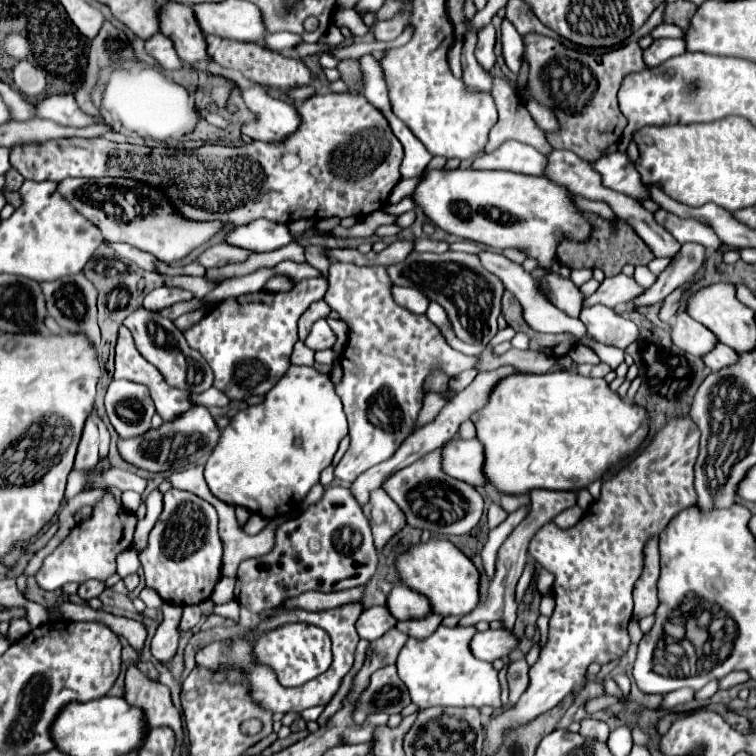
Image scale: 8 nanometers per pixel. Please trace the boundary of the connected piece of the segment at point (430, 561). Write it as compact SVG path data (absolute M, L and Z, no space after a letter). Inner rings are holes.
M450 540L420 542L400 554L396 566L402 582L430 600L434 614L464 616L470 614L480 602L480 572L472 564L472 560L464 552L460 552Z

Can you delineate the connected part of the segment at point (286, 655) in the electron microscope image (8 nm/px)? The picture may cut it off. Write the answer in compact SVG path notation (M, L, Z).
M286 624L280 626L272 632L268 632L268 636L264 634L258 644L256 644L256 656L264 662L270 664L276 674L278 680L282 682L282 686L302 686L308 680L320 676L322 672L328 670L330 662L332 662L332 652L330 652L330 638L322 628L310 626L310 624Z

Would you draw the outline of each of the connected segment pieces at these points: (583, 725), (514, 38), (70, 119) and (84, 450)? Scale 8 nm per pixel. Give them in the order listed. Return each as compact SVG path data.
M584 718L580 722L580 734L582 736L592 736L596 740L606 740L610 734L610 728L606 722L596 720L596 718Z
M508 20L502 22L502 48L504 48L504 60L508 68L518 76L522 66L524 44L522 44L522 36L516 32L516 28Z
M64 94L64 96L48 96L40 104L36 104L36 116L52 120L60 126L74 126L74 128L84 128L92 126L98 122L98 118L88 116L82 112L74 100L74 96Z
M90 416L84 424L84 430L82 430L74 468L78 468L78 470L94 468L94 464L98 464L98 460L100 460L100 456L98 456L98 426L96 426L94 418Z

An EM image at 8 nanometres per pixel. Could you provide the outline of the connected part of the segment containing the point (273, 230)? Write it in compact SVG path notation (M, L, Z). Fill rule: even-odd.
M264 218L254 220L248 226L238 226L226 236L228 244L248 248L252 252L278 250L278 248L294 242L294 240L296 240L296 236L288 230L286 224L270 222Z

